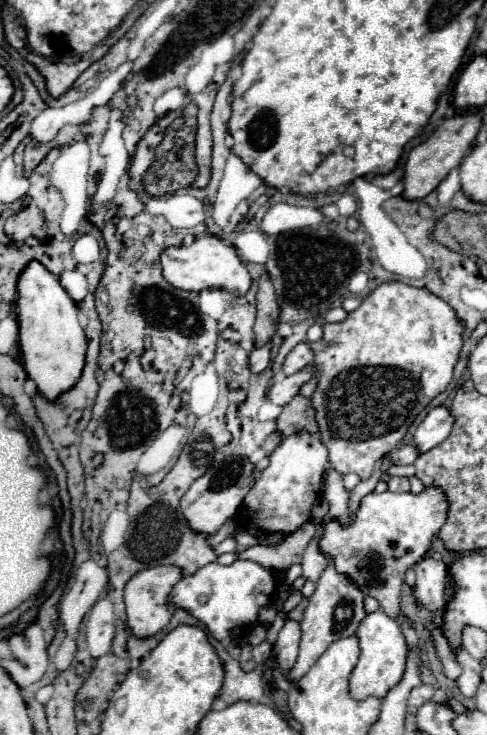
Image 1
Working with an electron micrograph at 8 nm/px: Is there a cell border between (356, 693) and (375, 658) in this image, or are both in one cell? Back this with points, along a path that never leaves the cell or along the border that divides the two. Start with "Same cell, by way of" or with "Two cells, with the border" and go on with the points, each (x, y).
Same cell, by way of (366, 690)

